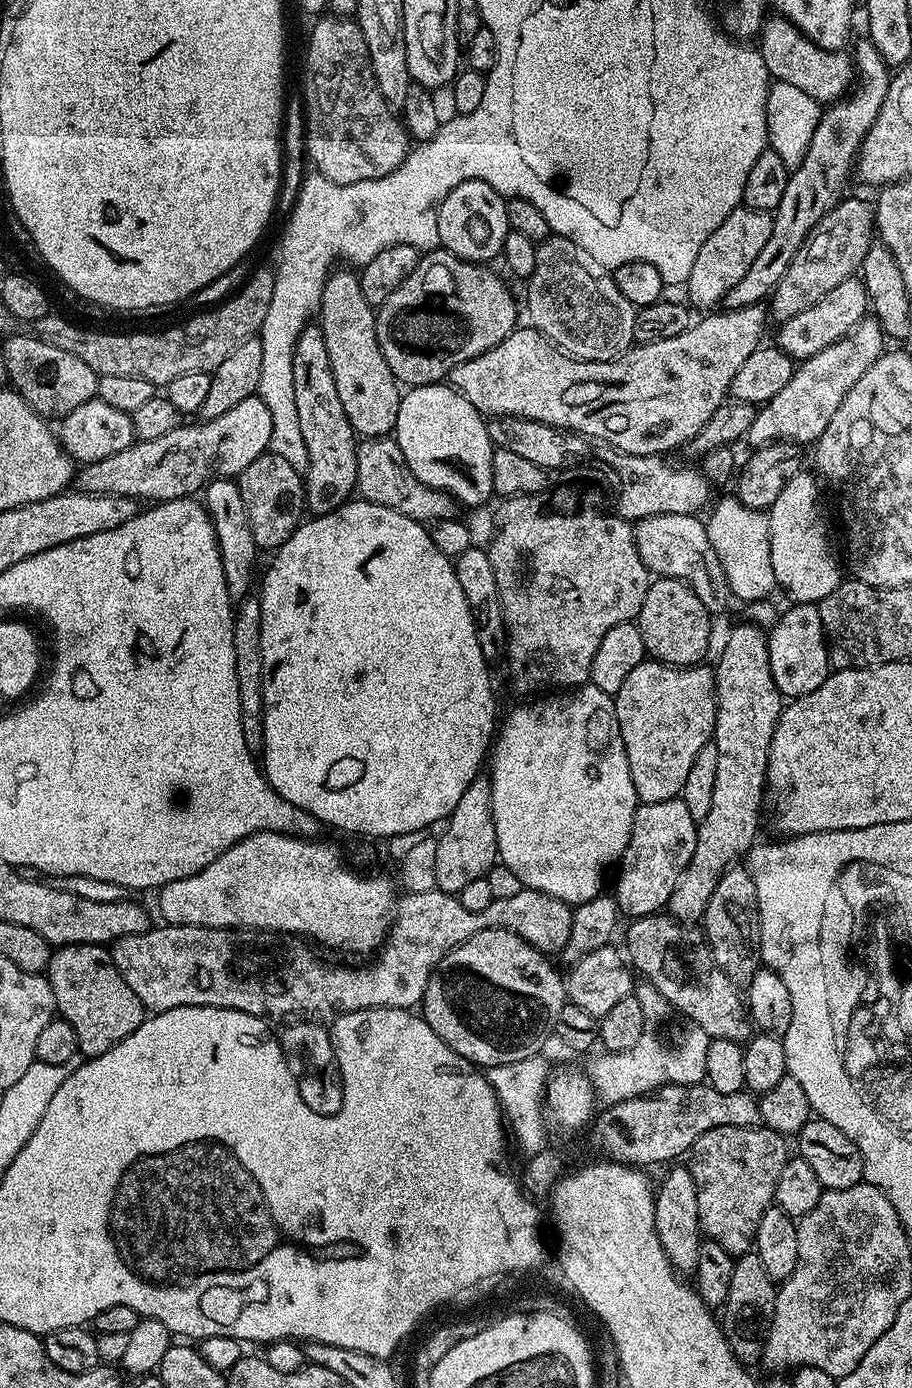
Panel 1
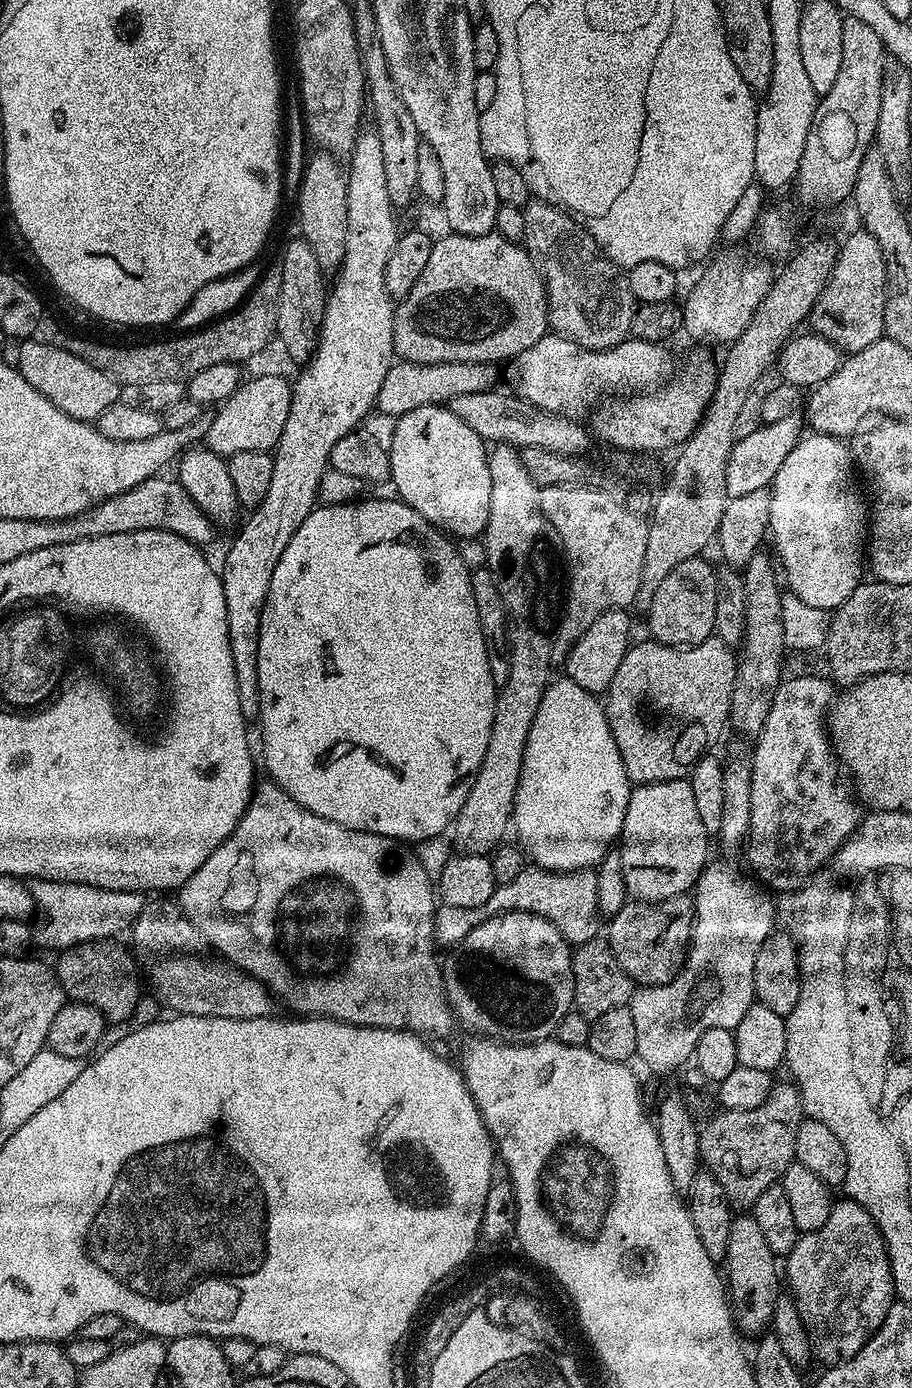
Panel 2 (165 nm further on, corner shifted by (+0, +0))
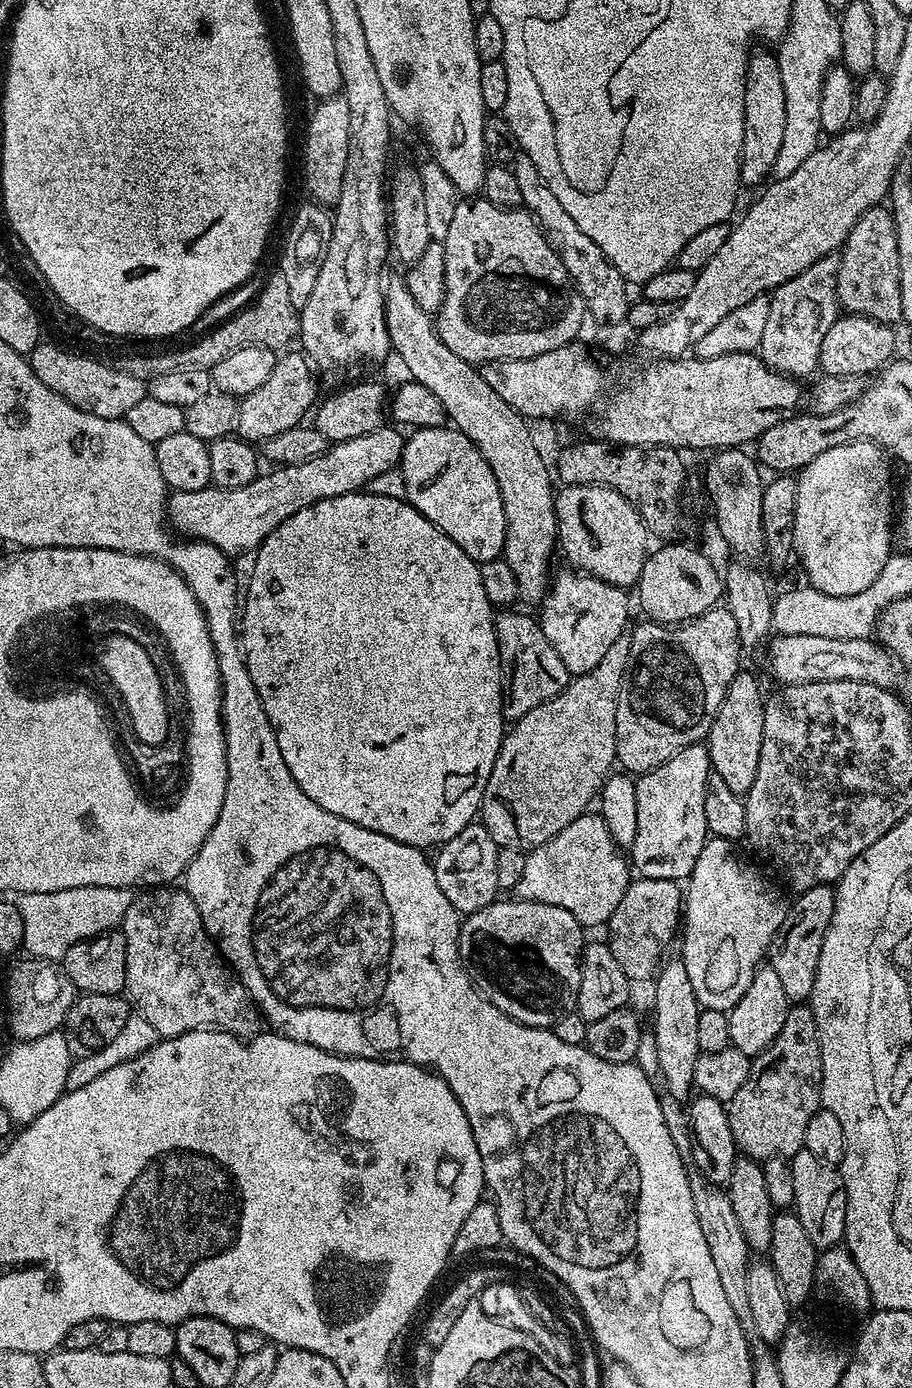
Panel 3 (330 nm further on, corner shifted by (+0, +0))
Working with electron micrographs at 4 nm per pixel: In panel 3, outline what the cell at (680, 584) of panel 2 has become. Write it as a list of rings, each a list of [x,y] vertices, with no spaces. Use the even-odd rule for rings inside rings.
[[[668,542],[657,550],[649,551],[644,558],[644,569],[640,580],[634,585],[635,591],[640,591],[640,608],[645,612],[649,621],[658,624],[684,624],[688,620],[706,614],[710,609],[721,603],[724,595],[724,581],[721,569],[715,568],[696,548],[691,548],[688,542]]]

